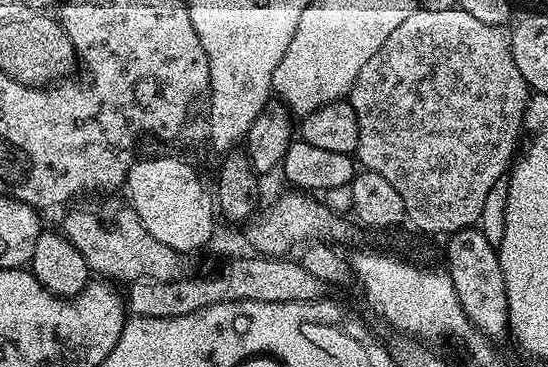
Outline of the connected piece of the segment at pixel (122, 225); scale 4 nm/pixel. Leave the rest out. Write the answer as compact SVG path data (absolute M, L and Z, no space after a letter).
M126 206L111 224L105 224L94 212L70 212L62 220L62 235L84 254L84 262L88 262L91 273L111 281L125 282L172 282L183 279L187 275L187 257L181 252L172 250L172 246L164 246L164 242L156 242L148 230L144 230L144 222Z

